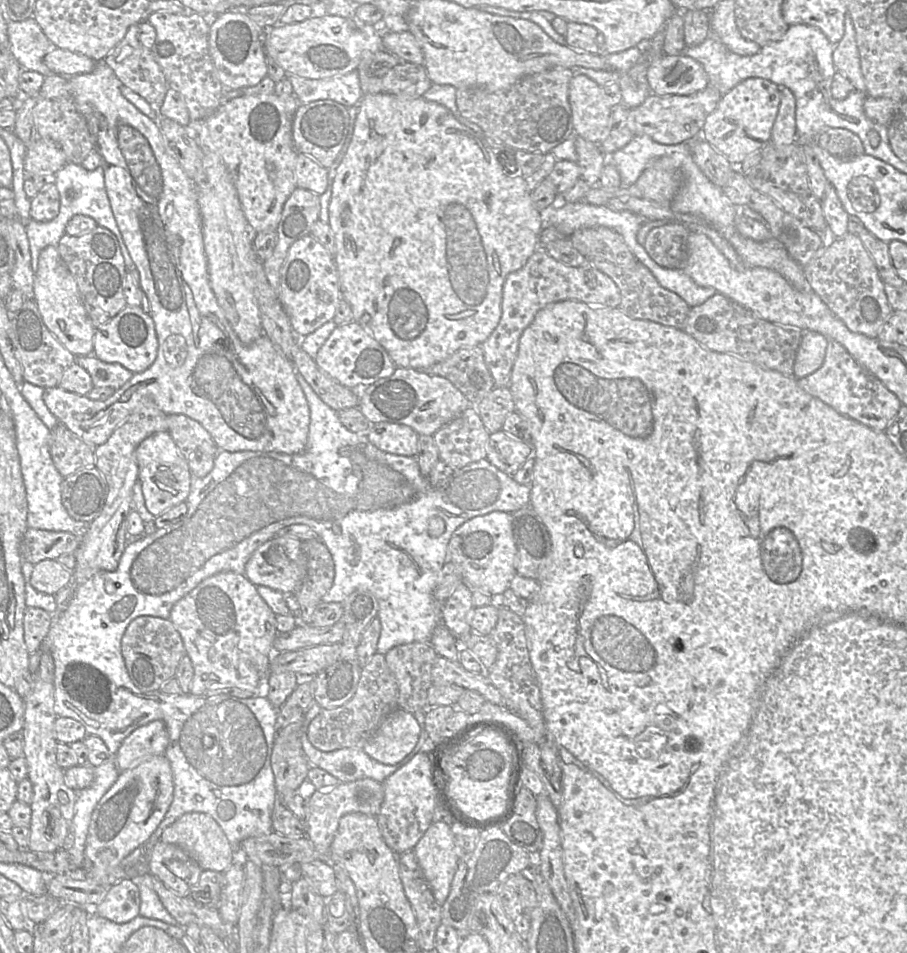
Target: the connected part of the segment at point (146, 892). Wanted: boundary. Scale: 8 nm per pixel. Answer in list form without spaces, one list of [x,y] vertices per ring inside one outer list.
[[[147,871],[147,876],[132,878],[140,889],[140,911],[139,916],[159,920],[161,922],[178,925],[177,921],[170,915],[162,904],[159,896],[153,889],[153,876]]]

